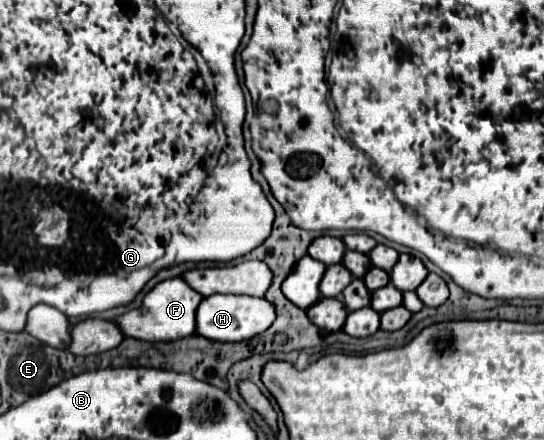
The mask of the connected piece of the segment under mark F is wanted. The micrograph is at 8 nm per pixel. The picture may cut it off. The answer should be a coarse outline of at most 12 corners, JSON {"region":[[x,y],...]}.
{"region":[[182,278],[156,284],[114,322],[124,336],[170,342],[196,332],[204,300]]}

